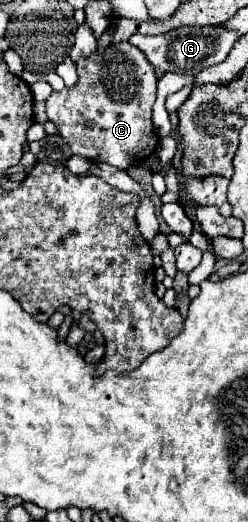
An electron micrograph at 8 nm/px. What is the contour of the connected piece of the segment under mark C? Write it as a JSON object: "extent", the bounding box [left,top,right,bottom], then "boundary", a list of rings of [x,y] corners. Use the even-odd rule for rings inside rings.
{"extent":[46,42,158,170],"boundary":[[[114,42],[102,52],[80,58],[76,66],[78,84],[54,91],[46,100],[48,120],[56,124],[72,154],[80,154],[92,162],[104,162],[120,170],[126,170],[132,162],[152,156],[158,142],[152,126],[152,106],[156,102],[158,76],[146,56],[130,42]]]}

